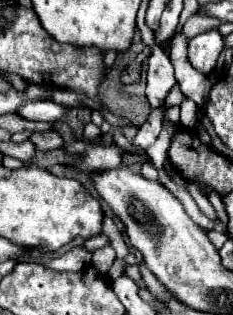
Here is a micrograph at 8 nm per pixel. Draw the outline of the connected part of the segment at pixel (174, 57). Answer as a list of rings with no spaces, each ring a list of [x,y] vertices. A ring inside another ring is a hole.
[[[178,33],[174,39],[172,39],[172,51],[170,51],[170,61],[176,69],[176,79],[180,83],[180,89],[186,97],[194,99],[198,105],[204,105],[208,95],[210,95],[210,87],[212,83],[208,81],[208,77],[200,71],[196,71],[190,61],[188,61],[188,39]]]

